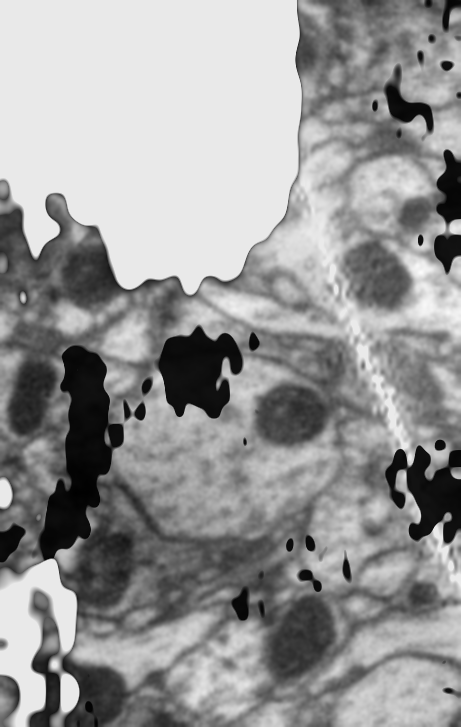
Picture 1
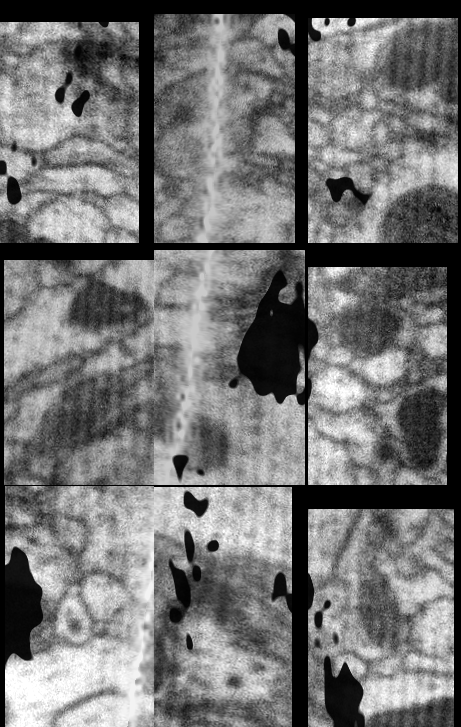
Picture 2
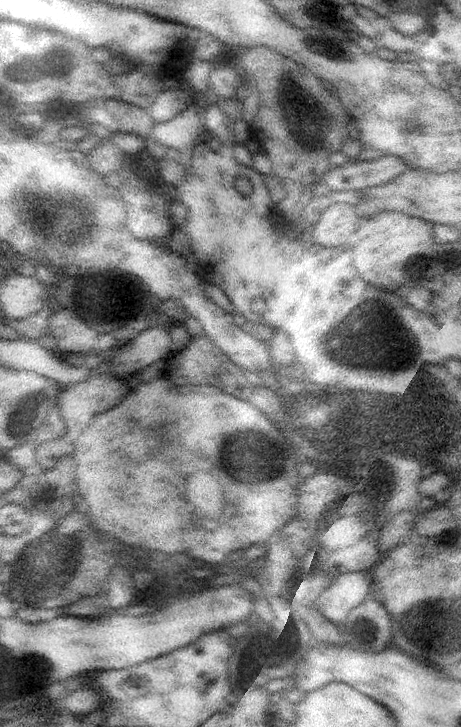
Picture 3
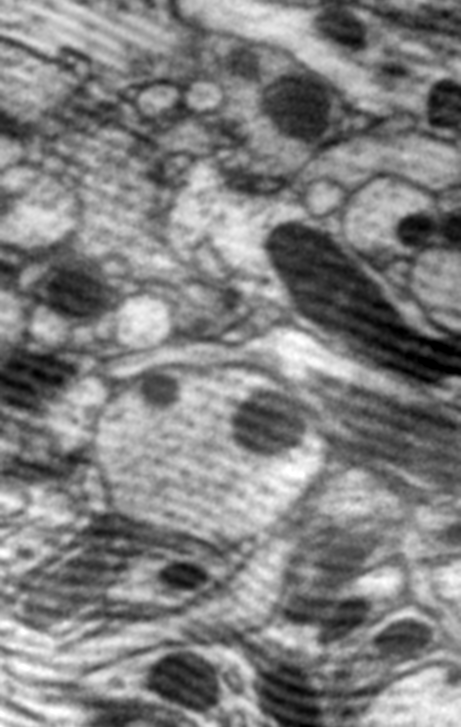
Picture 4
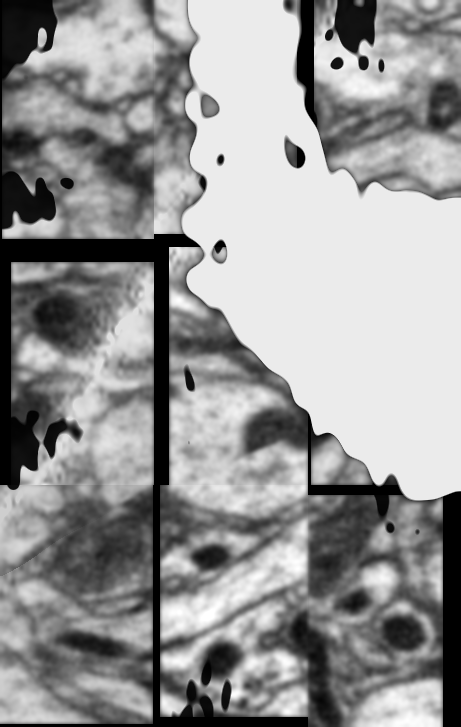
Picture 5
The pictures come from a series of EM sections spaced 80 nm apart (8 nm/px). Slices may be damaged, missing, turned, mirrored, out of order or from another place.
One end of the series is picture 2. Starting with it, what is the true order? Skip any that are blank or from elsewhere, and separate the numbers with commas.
2, 1, 3, 5, 4

